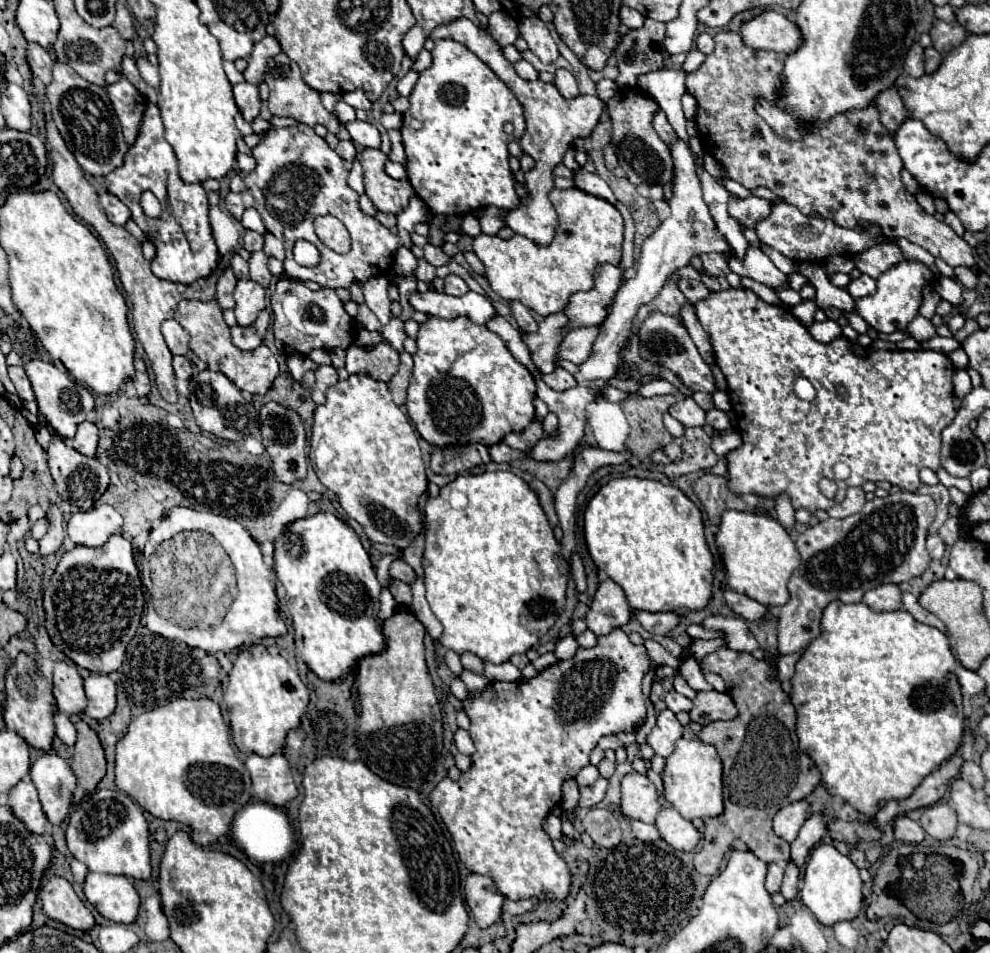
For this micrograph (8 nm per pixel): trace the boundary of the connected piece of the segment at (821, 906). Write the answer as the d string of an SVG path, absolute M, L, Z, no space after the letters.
M821 844L809 856L799 898L823 926L833 926L841 920L853 920L863 906L863 882L859 878L859 868L835 846Z

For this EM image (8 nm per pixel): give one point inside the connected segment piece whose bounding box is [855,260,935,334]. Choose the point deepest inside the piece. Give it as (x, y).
(899, 291)

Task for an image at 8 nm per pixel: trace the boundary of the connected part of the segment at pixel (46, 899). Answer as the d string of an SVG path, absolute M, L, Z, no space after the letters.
M51 876L39 892L43 914L75 930L91 930L95 926L93 914L79 900L71 884L61 876Z

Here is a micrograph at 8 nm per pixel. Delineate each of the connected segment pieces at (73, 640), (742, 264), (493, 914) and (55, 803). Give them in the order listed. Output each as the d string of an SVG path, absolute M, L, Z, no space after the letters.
M113 534L101 548L75 546L65 552L43 592L47 632L53 644L77 666L95 674L109 674L121 668L125 648L139 626L143 604L133 548L121 534Z
M749 246L745 258L731 254L727 264L735 274L749 276L769 288L779 288L781 284L787 284L787 276L775 268L775 264L767 258L767 254L761 248Z
M469 874L465 880L465 900L481 928L495 924L501 918L501 906L505 900L503 894L491 890L489 884L495 882L485 874Z
M43 754L31 766L31 780L39 792L47 820L53 826L61 824L69 814L75 790L75 774L69 764L57 754Z

